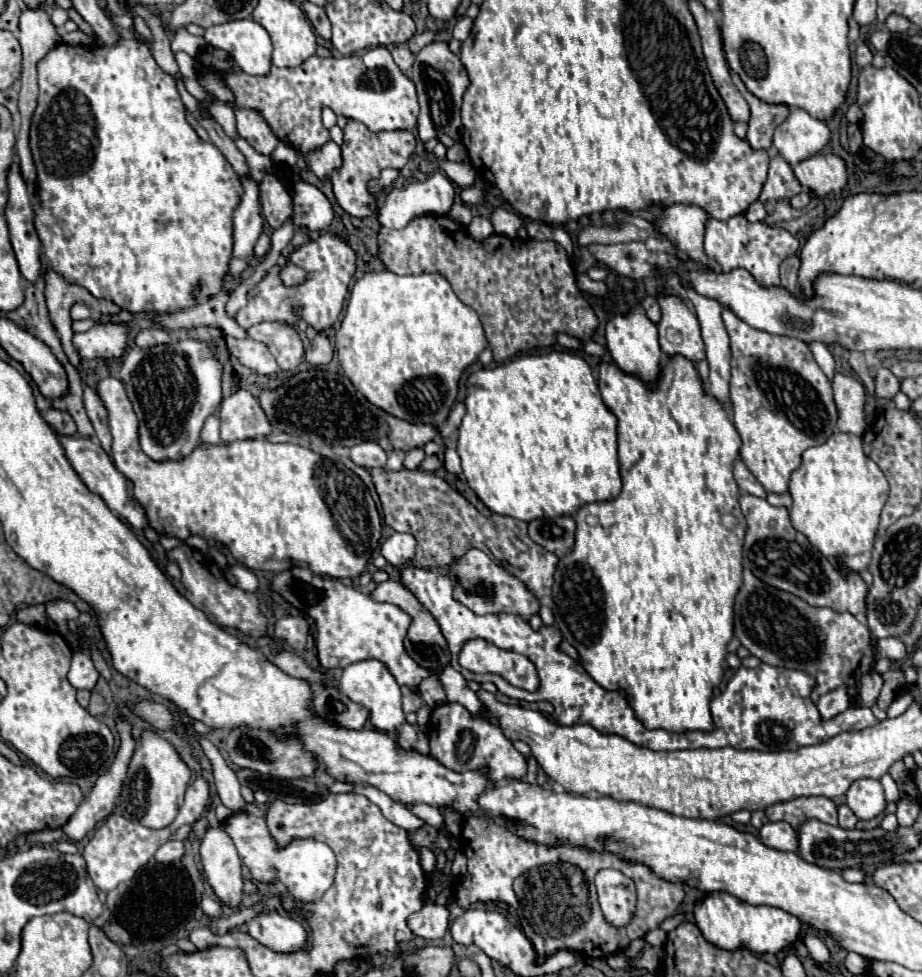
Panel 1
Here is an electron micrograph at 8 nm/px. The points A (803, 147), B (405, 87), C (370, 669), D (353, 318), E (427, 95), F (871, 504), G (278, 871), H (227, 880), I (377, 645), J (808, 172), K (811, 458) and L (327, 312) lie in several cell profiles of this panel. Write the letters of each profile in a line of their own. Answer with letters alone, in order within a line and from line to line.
A
B
C
D
E
F K
G
H
I
J
L

